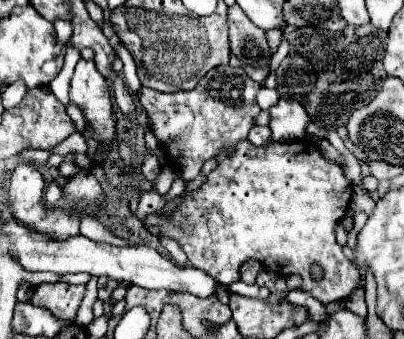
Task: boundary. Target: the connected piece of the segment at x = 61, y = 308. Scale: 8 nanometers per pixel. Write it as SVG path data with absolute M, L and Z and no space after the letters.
M67 282L39 284L33 290L31 304L51 310L61 320L75 322L83 296L85 296L85 286L73 286Z

